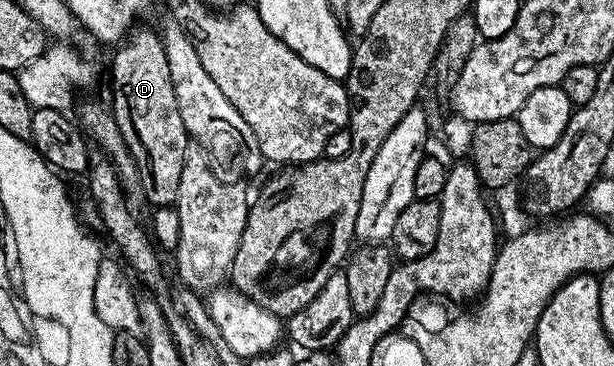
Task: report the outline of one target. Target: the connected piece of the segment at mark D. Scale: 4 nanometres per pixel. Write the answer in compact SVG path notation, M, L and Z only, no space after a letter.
M138 26L118 50L110 64L116 124L135 159L147 205L173 205L180 190L180 170L184 170L188 137L184 118L180 118L180 106L176 106L176 90L172 90L166 47L157 31Z

